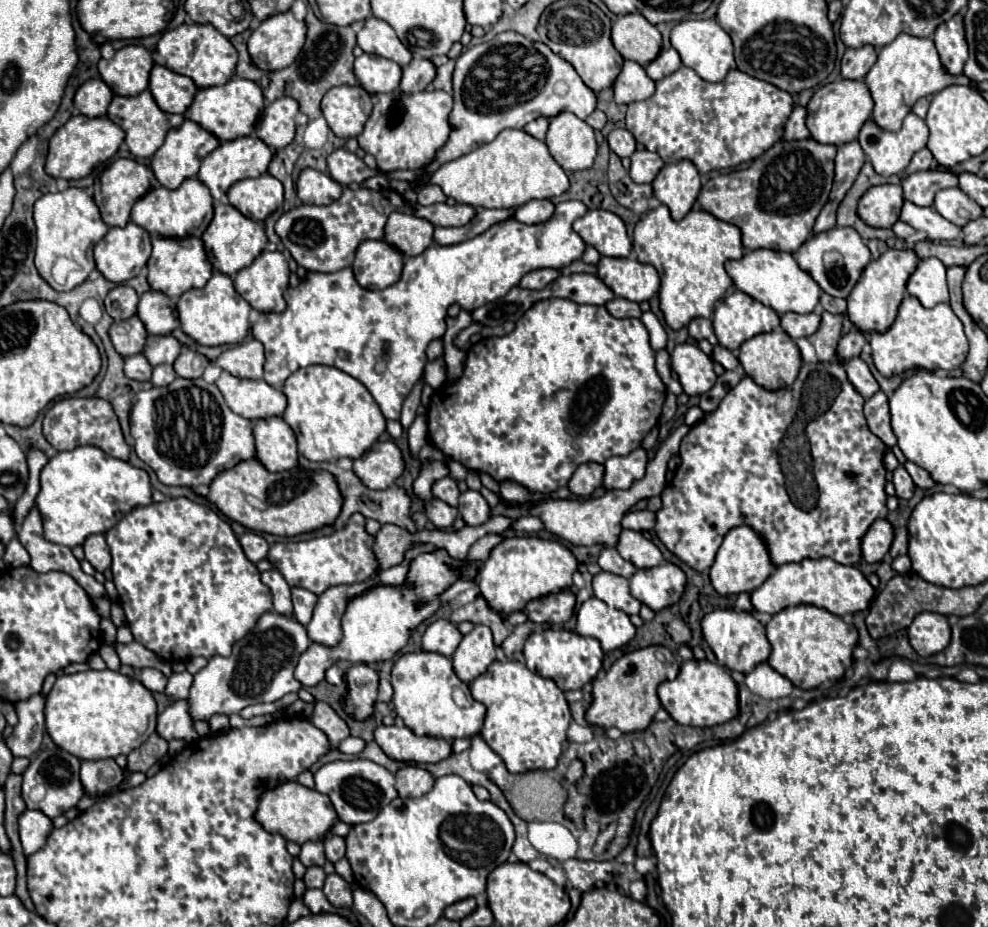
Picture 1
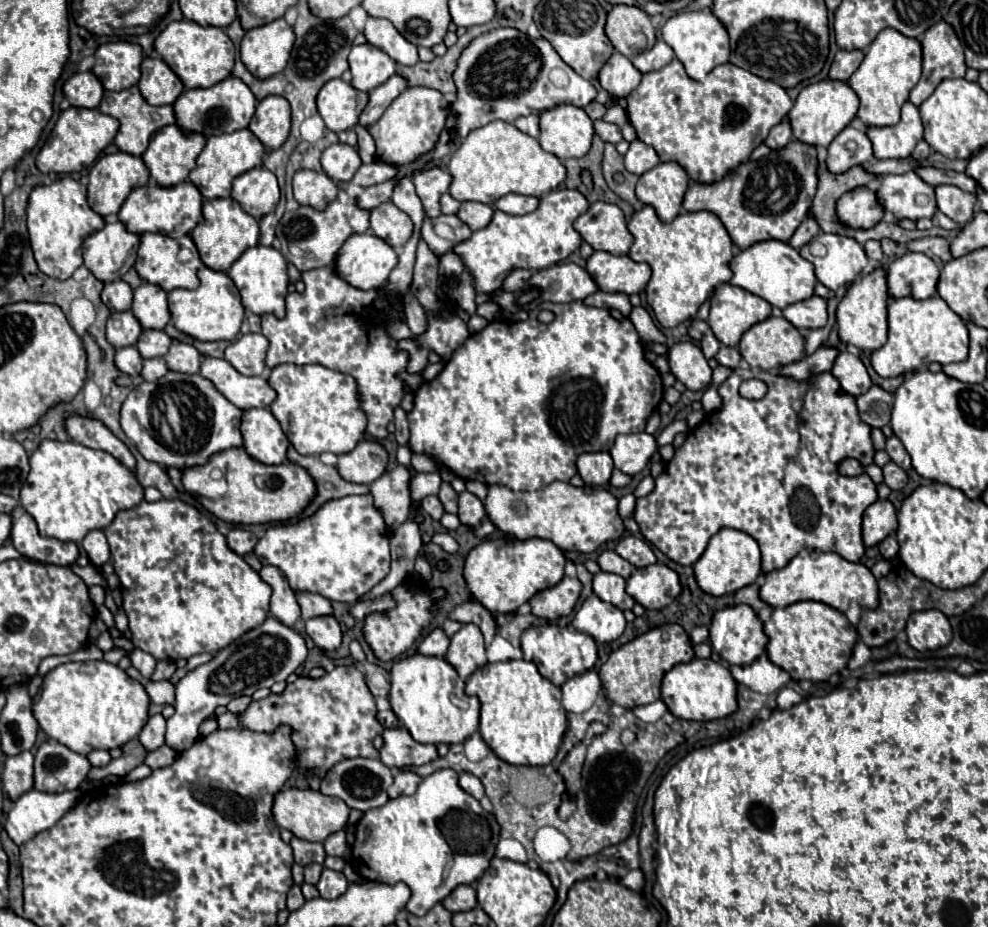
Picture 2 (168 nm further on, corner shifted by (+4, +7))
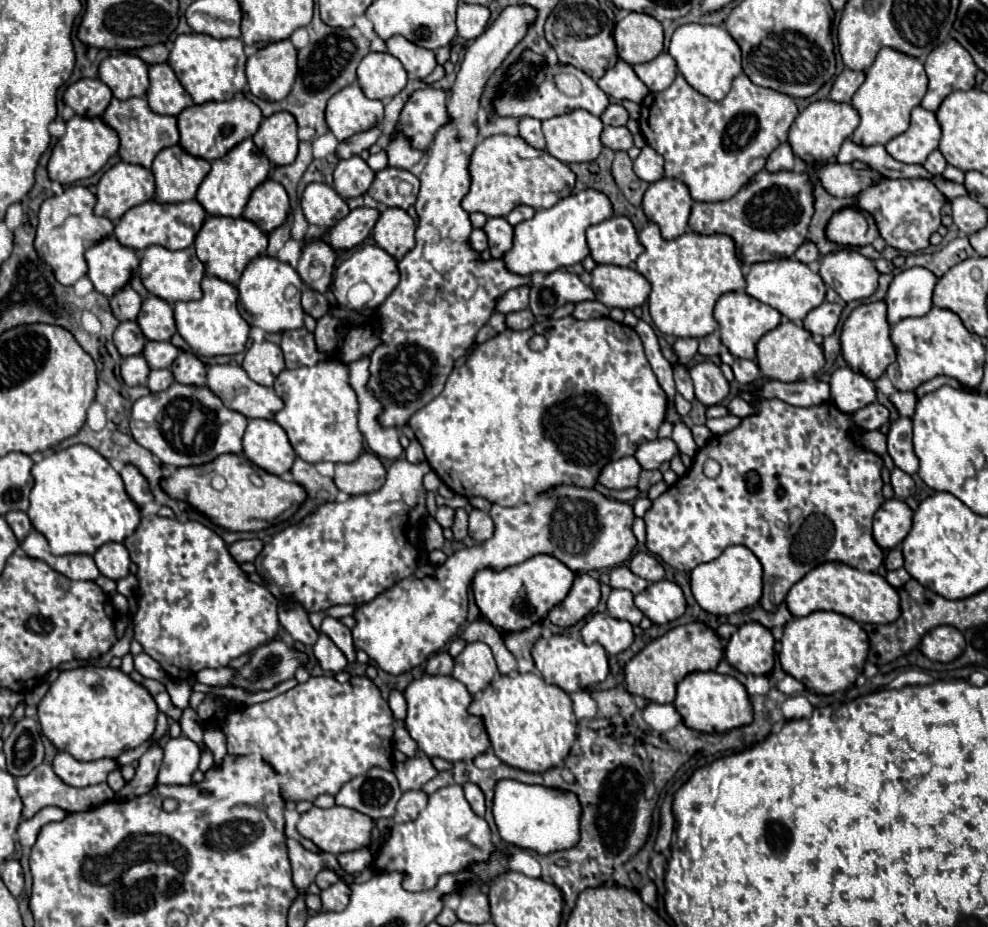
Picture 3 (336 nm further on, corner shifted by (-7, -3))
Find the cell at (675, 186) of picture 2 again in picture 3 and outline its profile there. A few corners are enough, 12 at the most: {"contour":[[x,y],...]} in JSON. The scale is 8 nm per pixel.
{"contour":[[662,177],[644,193],[644,215],[664,239],[688,229],[688,187]]}

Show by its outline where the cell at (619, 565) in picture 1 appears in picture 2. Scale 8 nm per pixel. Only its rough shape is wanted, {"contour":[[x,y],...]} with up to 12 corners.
{"contour":[[605,549],[597,563],[601,571],[629,579],[633,565]]}

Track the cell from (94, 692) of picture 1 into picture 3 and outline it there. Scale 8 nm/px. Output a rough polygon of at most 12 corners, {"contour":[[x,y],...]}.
{"contour":[[62,671],[38,723],[78,761],[150,739],[158,707],[126,673]]}

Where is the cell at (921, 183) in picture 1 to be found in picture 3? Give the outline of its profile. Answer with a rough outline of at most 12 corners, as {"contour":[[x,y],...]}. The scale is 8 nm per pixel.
{"contour":[[888,179],[856,195],[880,237],[930,247],[946,197],[930,179]]}

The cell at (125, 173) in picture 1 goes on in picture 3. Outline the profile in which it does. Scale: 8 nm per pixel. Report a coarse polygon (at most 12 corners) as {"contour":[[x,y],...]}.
{"contour":[[120,161],[100,177],[94,215],[116,223],[154,197],[150,169]]}

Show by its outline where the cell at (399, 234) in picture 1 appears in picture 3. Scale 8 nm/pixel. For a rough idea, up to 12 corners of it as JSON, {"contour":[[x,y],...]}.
{"contour":[[398,207],[380,213],[372,235],[402,259],[414,247],[414,219]]}

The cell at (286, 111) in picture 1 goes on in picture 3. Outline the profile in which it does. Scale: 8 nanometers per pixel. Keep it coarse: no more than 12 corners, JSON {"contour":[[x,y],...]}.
{"contour":[[264,119],[252,141],[272,165],[298,155],[296,119]]}

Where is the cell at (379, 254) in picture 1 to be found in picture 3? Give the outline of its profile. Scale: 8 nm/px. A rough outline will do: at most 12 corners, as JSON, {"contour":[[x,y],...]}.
{"contour":[[378,245],[338,255],[332,293],[348,305],[346,291],[366,281],[376,309],[398,285],[392,255]]}

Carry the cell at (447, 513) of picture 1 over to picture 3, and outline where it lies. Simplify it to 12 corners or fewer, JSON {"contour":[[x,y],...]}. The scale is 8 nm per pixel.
{"contour":[[438,507],[436,521],[442,527],[452,527],[454,509]]}

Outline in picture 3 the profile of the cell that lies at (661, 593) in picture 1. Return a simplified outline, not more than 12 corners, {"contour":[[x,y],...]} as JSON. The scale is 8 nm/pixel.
{"contour":[[650,583],[634,603],[656,625],[682,617],[682,589]]}

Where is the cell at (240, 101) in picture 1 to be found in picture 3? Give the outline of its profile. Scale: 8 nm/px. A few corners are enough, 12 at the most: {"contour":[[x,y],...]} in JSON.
{"contour":[[246,97],[184,109],[180,147],[224,157],[262,123]]}

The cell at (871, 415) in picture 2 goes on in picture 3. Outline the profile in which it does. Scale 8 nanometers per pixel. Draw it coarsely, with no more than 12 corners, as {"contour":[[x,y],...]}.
{"contour":[[870,403],[856,411],[856,427],[872,431],[888,423],[888,409]]}

